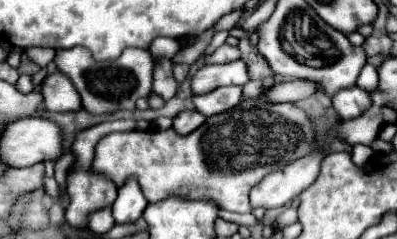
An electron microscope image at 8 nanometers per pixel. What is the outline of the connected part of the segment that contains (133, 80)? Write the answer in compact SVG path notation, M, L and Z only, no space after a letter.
M74 47L74 49L56 51L54 61L58 65L58 71L62 71L74 83L76 91L82 97L84 109L96 115L118 111L118 109L134 109L134 103L140 97L148 97L148 93L152 91L154 61L150 51L146 49L126 49L114 61L96 63L86 49Z

